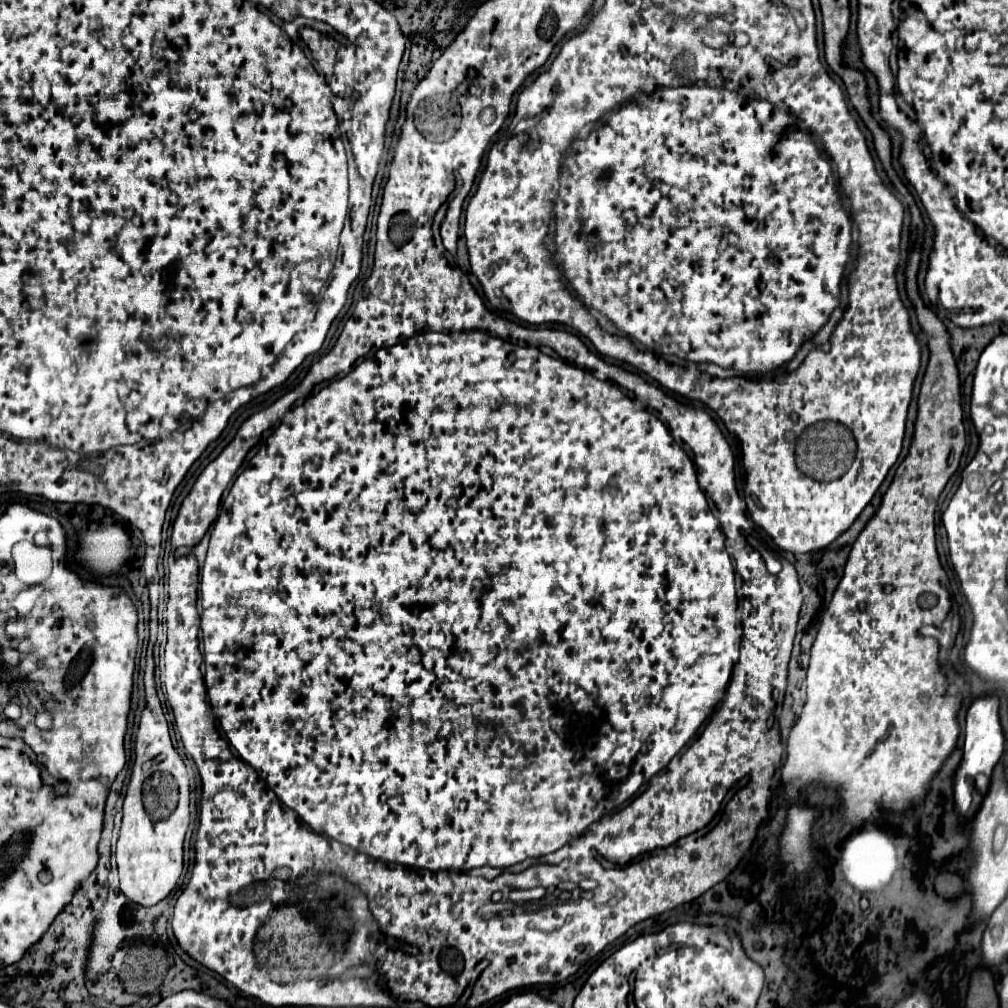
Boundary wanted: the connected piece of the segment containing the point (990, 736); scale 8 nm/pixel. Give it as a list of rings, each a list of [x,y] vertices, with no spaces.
[[[983,696],[977,698],[971,708],[967,710],[967,724],[965,724],[965,754],[961,760],[961,766],[957,768],[955,774],[955,806],[957,810],[969,810],[973,802],[973,788],[975,788],[975,776],[985,774],[991,776],[995,764],[999,762],[1005,746],[1005,734],[999,718],[999,698],[997,696]]]

